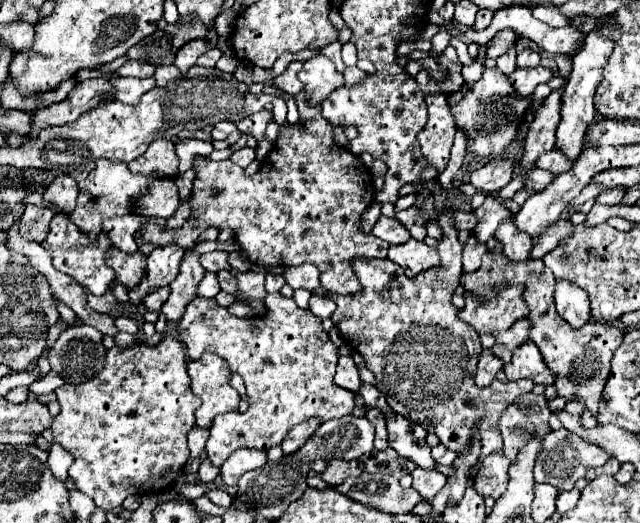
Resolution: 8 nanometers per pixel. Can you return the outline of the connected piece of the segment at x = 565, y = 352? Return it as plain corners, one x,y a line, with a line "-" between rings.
486,254
484,266
474,274
462,274
460,282
466,286
468,292
484,300
498,284
524,284
526,286
524,300
530,306
528,316
531,321
530,339
540,348
544,360
548,362
548,368
556,374
554,386
558,390
558,396
564,396
566,400
580,400
594,416
598,414
600,394
610,376
610,360
614,356
614,350
622,344
622,336
624,336
616,326
604,322
588,322
584,328
578,330
570,328
570,324
566,324
566,320
562,320
554,308
552,294
554,294
556,278
550,272
550,268
544,266
542,260
528,260
500,268
492,260
492,256

